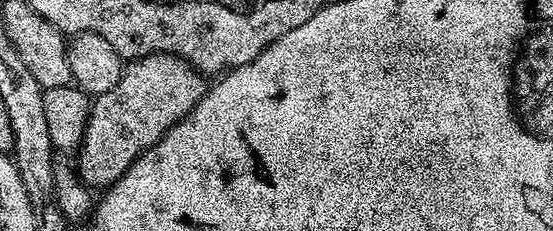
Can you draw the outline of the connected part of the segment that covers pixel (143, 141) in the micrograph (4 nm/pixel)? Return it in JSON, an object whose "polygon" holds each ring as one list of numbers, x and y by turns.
{"polygon":[[160,52,128,61,119,82,111,90,96,93,89,106,85,136,76,153,75,171,90,190,104,190,113,184,149,148,189,115,207,91,206,77,182,56]]}

